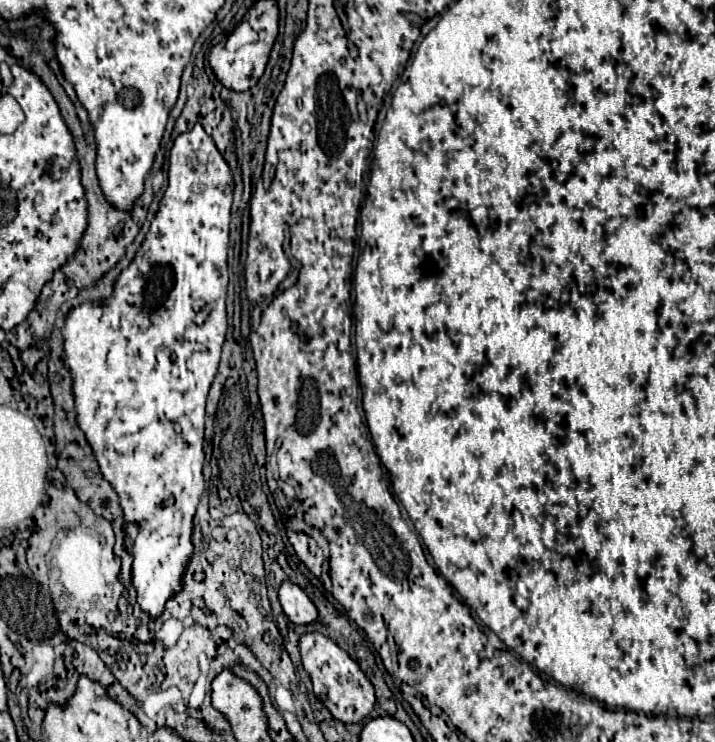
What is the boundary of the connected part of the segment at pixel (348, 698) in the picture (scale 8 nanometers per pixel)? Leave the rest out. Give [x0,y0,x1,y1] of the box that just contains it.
[298,632,376,724]

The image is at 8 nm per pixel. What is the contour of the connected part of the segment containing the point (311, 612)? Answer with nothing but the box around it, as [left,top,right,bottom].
[278,580,318,624]

